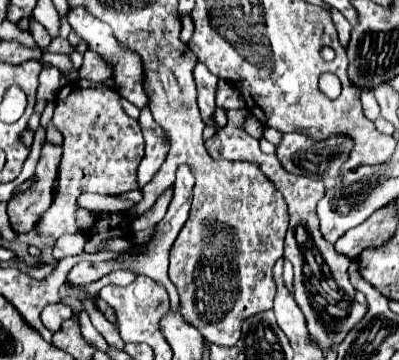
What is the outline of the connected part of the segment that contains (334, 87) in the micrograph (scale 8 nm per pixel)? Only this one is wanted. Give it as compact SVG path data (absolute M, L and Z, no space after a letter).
M325 73L325 75L321 75L321 83L319 83L319 87L321 87L321 91L323 91L325 95L329 95L331 99L335 99L342 90L340 80L333 73Z

